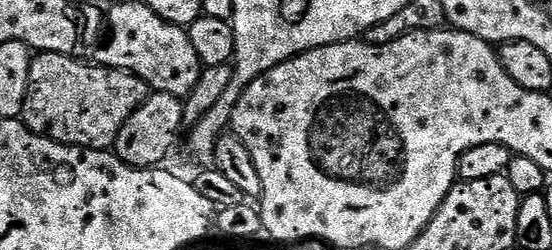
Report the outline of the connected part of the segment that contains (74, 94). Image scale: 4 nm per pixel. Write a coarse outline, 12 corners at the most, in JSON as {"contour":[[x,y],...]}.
{"contour":[[47,51],[20,116],[72,147],[113,148],[141,77]]}

